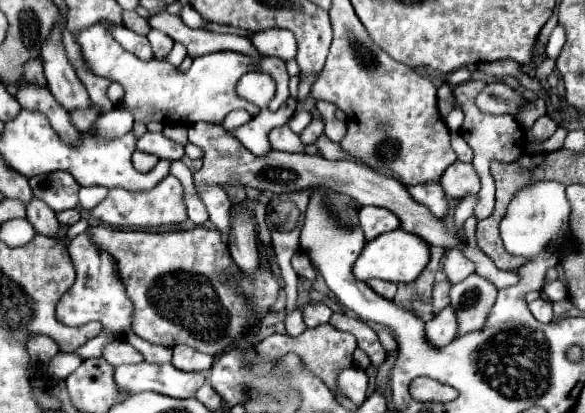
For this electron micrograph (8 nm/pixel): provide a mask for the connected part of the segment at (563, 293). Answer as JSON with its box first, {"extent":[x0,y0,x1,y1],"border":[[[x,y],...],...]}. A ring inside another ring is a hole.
{"extent":[543,279,567,303],"border":[[[557,279],[557,281],[545,281],[543,293],[545,293],[545,297],[547,297],[551,303],[555,303],[555,301],[561,301],[561,299],[567,297],[567,287],[565,287],[565,283],[559,281],[559,279]]]}

